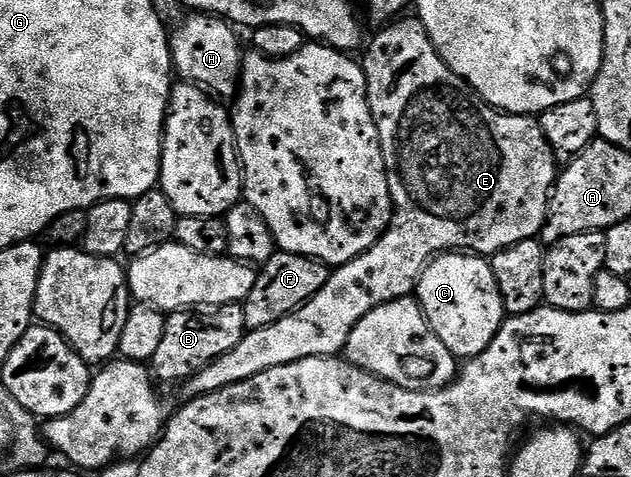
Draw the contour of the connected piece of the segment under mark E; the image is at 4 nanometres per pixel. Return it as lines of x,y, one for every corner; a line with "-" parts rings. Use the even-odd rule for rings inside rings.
407,17
384,25
380,29
384,30
371,43
366,43
361,57
372,107
395,106
391,118
382,119
381,122
383,159
392,208
391,222
386,232
361,256
343,266
334,267
321,292
314,294
304,306
277,320
272,326
244,333
242,340
232,350
225,352
225,356
208,362
187,379
185,389
188,399
212,394
229,384
249,380
249,376
257,376
257,372
265,372
281,364
342,355
353,328
357,328
360,320
378,306
414,295
415,286
427,263
440,254
470,252
490,256
521,240
542,235
547,219
547,204
557,177
557,154
547,143
538,121
525,114
508,114
489,105
474,86
447,67
418,17

